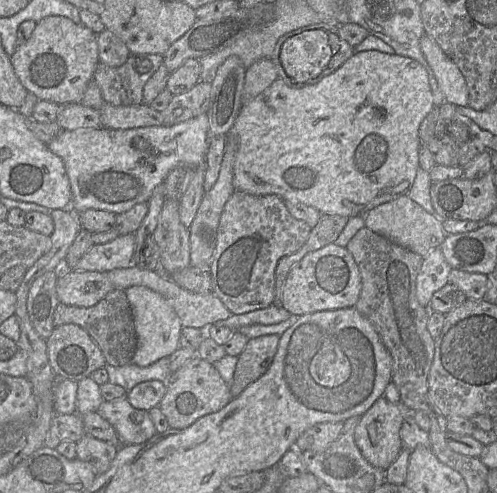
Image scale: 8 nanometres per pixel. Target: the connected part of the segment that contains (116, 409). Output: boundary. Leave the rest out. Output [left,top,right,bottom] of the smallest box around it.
[97,398,157,445]

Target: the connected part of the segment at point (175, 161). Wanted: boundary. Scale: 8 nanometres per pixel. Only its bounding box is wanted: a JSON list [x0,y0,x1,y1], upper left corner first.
[47,113,209,214]

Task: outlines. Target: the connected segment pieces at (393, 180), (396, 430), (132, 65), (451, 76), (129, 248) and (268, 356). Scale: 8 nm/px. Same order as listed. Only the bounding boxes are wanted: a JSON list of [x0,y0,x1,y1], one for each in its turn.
[[230,50,434,218],[354,397,410,470],[93,54,162,106],[421,33,468,106],[72,235,136,272],[230,334,280,398]]

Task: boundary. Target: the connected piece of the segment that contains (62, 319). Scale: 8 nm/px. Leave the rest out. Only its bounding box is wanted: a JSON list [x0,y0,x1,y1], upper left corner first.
[53,289,137,365]

